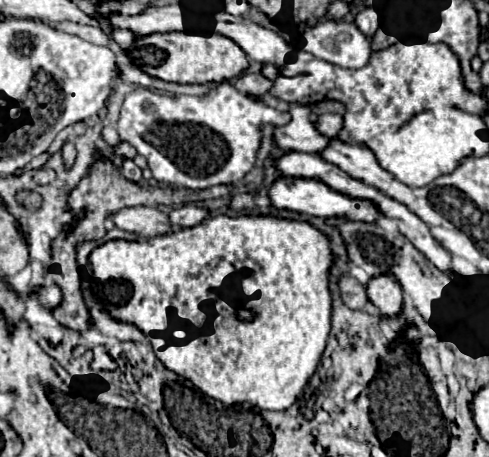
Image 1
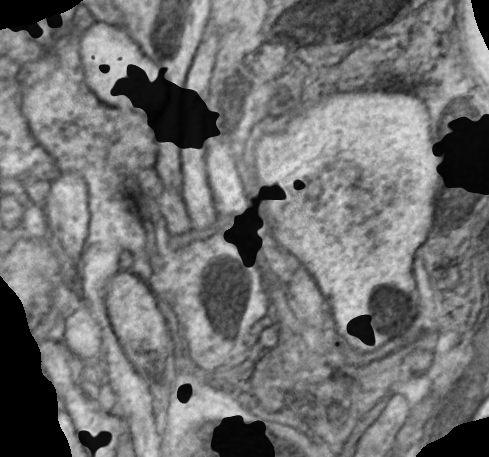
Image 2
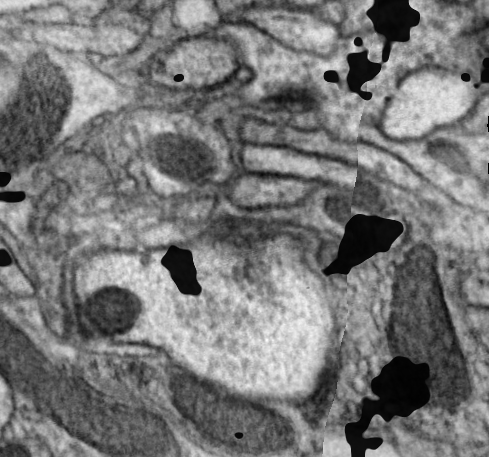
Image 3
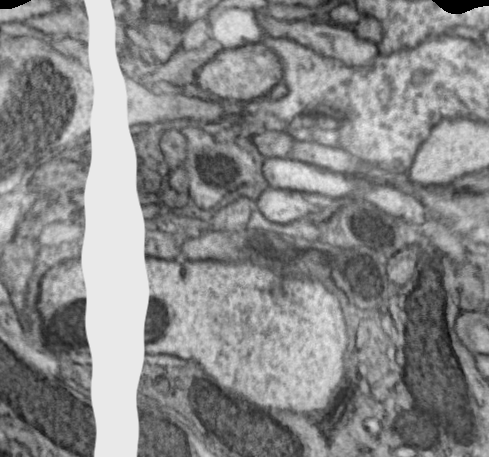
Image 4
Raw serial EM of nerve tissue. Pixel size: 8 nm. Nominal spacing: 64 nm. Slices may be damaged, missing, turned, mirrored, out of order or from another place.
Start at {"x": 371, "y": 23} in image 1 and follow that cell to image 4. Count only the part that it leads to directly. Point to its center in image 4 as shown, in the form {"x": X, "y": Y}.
{"x": 367, "y": 29}

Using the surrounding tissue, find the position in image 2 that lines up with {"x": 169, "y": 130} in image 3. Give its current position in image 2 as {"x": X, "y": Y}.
{"x": 203, "y": 313}

